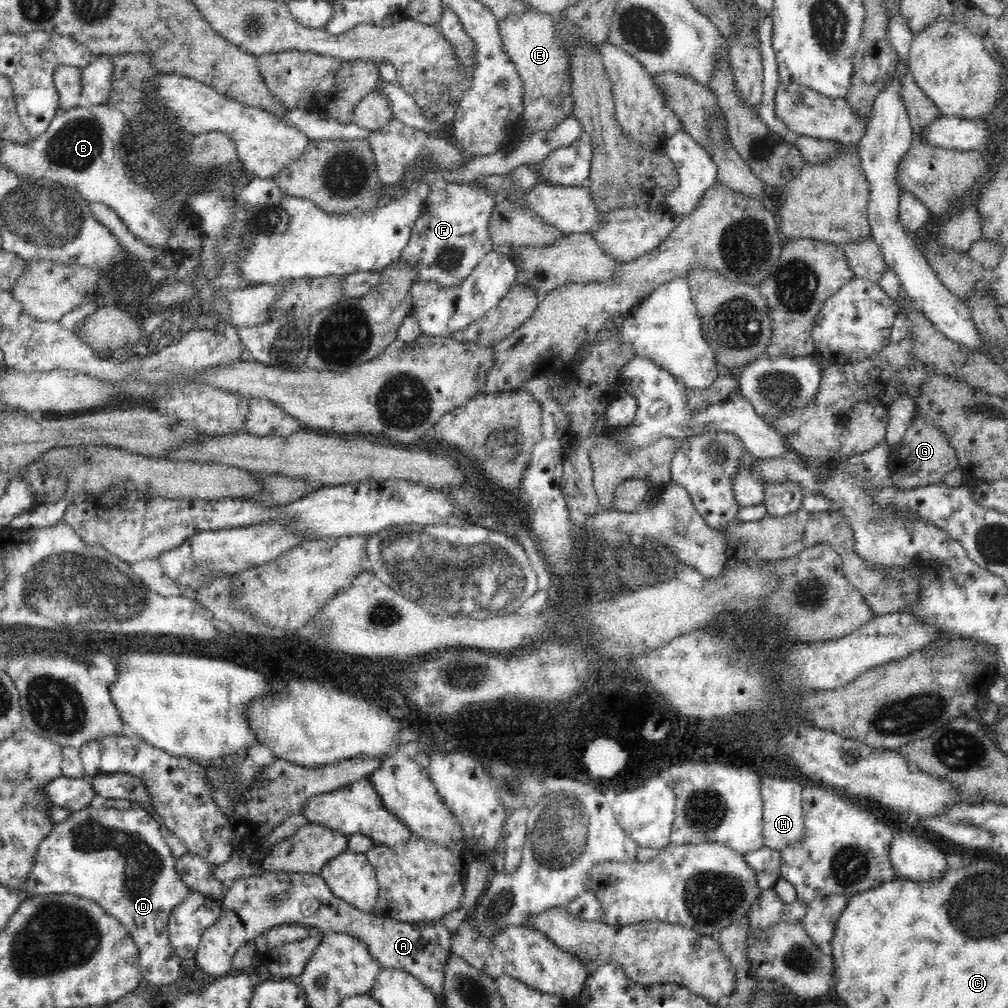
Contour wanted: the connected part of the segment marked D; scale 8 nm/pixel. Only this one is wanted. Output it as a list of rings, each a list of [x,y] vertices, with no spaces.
[[[90,804],[87,808],[82,810],[72,811],[72,814],[70,814],[66,820],[60,821],[52,827],[48,837],[40,844],[36,858],[34,858],[34,864],[32,864],[32,870],[30,870],[28,880],[26,880],[22,890],[25,897],[51,894],[71,894],[97,902],[105,913],[116,918],[129,931],[129,936],[133,938],[133,941],[139,950],[138,963],[141,975],[145,982],[149,982],[151,988],[158,989],[160,986],[172,984],[174,980],[180,976],[182,959],[179,958],[176,954],[175,948],[169,943],[168,922],[170,922],[170,916],[172,916],[172,909],[177,904],[180,904],[181,900],[184,900],[188,896],[190,889],[180,878],[179,872],[176,870],[176,859],[173,857],[169,845],[164,841],[160,820],[156,816],[152,816],[148,812],[148,808],[118,811],[114,808],[94,808],[94,804]]]

